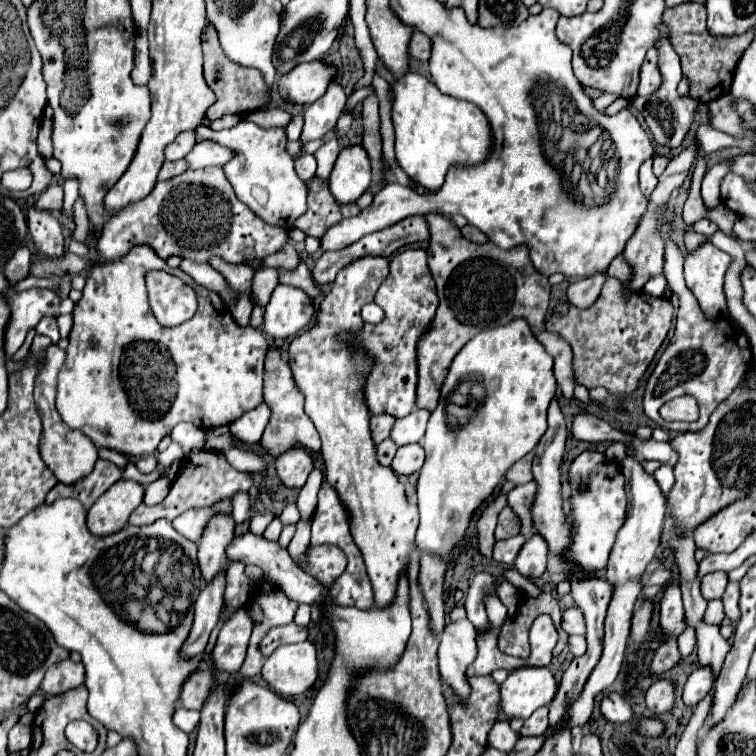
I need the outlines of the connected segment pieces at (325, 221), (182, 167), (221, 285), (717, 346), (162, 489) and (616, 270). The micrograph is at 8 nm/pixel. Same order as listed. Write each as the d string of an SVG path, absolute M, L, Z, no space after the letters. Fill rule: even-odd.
M311 178L307 184L311 184L309 192L309 210L295 220L295 228L305 232L305 236L321 238L333 224L339 224L345 218L357 216L361 210L357 204L337 204L331 196L327 182L321 182L319 178Z
M175 160L175 162L165 162L157 180L167 180L167 178L173 178L173 176L179 176L187 170L187 162L185 160Z
M181 260L179 268L181 268L185 274L189 274L197 284L205 286L207 290L219 292L219 296L223 296L223 300L225 300L227 304L237 298L237 294L227 288L225 278L223 278L211 264L199 264L199 262L193 262L193 260Z
M669 236L665 238L665 262L663 262L663 274L669 282L669 288L679 296L679 310L675 318L675 332L669 342L669 346L663 350L659 356L643 392L643 408L645 414L657 422L665 430L701 430L711 412L733 392L733 388L739 384L739 380L747 374L751 354L749 354L749 344L745 330L739 328L731 320L731 316L719 316L719 318L705 318L701 306L697 304L697 298L693 292L687 288L683 280L683 252L679 244L675 244ZM695 364L695 366L693 366ZM691 394L701 410L701 416L697 422L683 424L683 422L665 422L659 416L659 408L673 400L675 396Z
M161 478L161 480L157 480L155 484L151 484L147 490L145 490L145 504L149 504L149 506L153 506L153 504L159 504L165 496L167 496L167 492L169 492L169 486L171 486L171 482L167 480L167 478Z
M619 254L619 256L611 262L607 276L615 276L615 278L623 280L623 284L629 284L629 282L631 282L631 278L633 278L633 270L631 270L631 266L629 266L629 262L625 260L623 254Z

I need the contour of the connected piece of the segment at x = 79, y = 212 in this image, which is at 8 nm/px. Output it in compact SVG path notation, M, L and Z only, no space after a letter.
M77 200L73 210L75 210L75 234L73 234L73 238L79 240L79 242L85 242L85 238L91 234L91 226L87 222L87 214L85 214L83 202Z

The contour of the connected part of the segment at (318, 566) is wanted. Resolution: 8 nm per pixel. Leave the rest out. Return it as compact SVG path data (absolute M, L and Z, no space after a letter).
M307 546L307 550L297 560L297 566L325 588L331 588L335 578L345 572L347 558L335 546Z

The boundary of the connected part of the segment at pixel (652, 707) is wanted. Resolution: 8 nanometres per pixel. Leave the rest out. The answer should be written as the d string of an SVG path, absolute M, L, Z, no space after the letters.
M657 680L655 684L649 686L645 692L647 698L647 708L651 714L659 716L663 712L669 712L675 702L675 682L673 680Z

